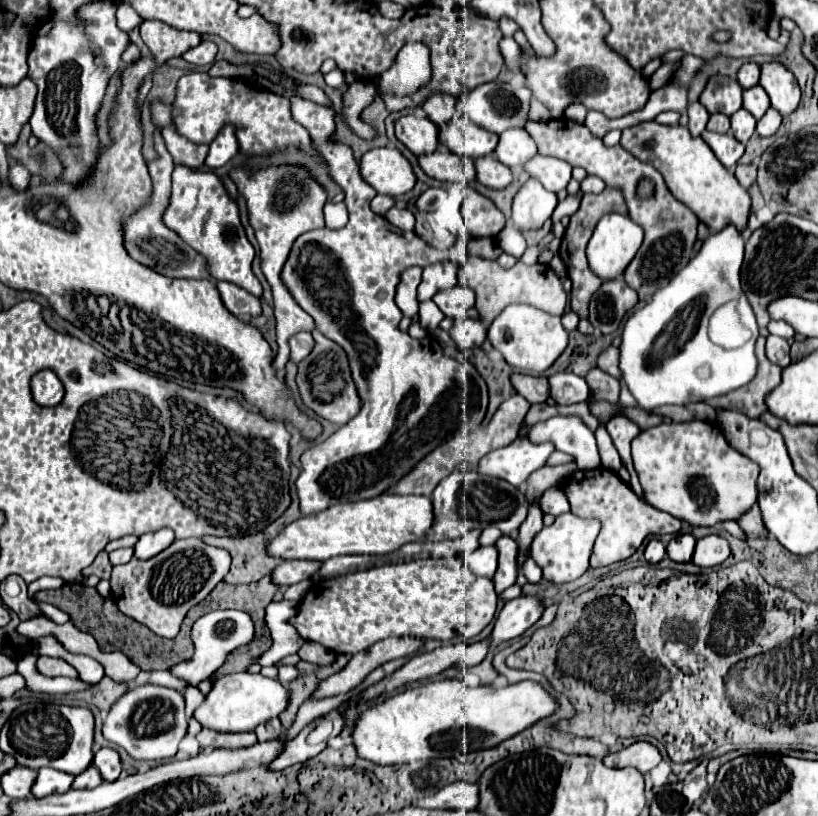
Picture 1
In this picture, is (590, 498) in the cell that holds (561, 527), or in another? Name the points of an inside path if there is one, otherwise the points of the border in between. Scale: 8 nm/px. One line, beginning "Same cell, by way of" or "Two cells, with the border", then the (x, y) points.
Two cells, with the border (571, 511), (577, 514), (577, 517), (597, 518), (597, 521), (601, 522), (601, 530), (597, 535), (595, 543), (593, 543), (592, 553)

